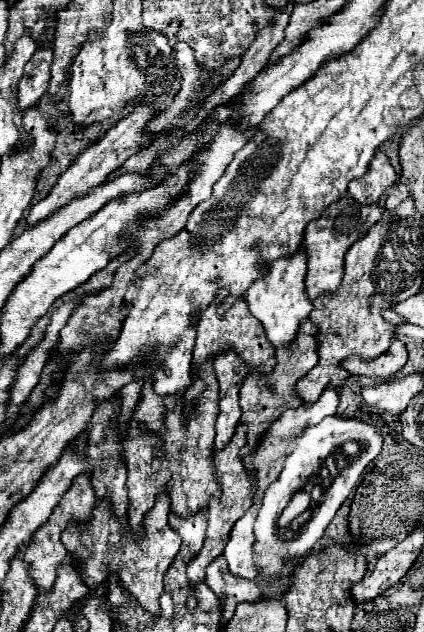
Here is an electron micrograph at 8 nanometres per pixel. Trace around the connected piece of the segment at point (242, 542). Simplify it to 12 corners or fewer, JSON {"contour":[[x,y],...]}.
{"contour":[[245,512],[231,530],[223,556],[229,570],[255,578],[251,560],[253,522],[257,512]]}

